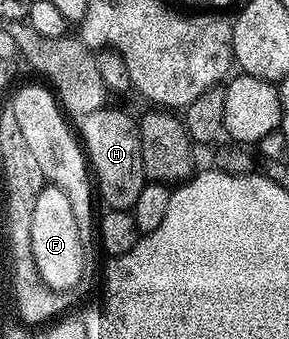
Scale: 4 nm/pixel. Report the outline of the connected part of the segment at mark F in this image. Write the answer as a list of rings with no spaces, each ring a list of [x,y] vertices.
[[[44,185],[41,189],[37,205],[33,205],[31,244],[33,261],[37,261],[37,273],[41,273],[41,281],[45,281],[45,285],[54,291],[74,292],[85,269],[85,257],[81,249],[81,233],[77,233],[77,220],[73,218],[73,208],[69,206],[69,197],[65,197],[61,188]]]

